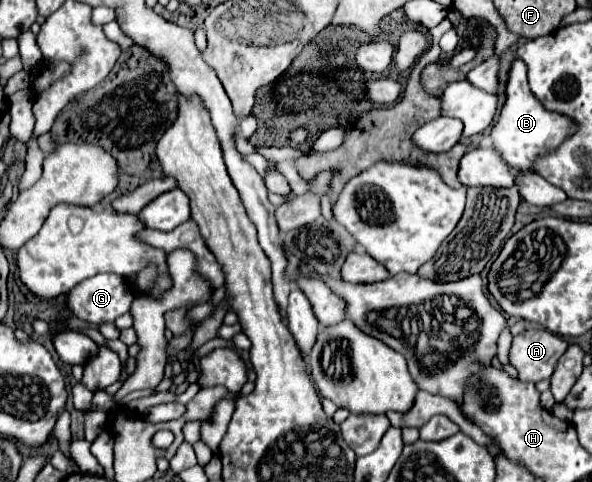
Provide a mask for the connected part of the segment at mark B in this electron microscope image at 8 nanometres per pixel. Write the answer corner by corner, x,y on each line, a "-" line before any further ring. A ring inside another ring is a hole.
515,59
509,69
509,77
507,77
507,85
505,85
505,103
499,111
497,123
491,127
491,133
489,133
493,147
501,153
501,157
511,167
529,171
529,169
533,169
533,159
537,155
545,155
547,151
553,151
573,131
575,131
575,127
571,125
569,119
543,109
543,105
535,99
535,95
529,89
527,65
521,59

